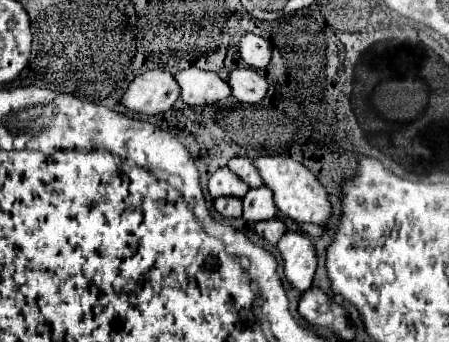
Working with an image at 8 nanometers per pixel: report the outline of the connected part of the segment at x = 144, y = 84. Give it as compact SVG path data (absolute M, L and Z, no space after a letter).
M149 70L139 74L123 94L123 106L141 116L167 112L179 98L179 86L169 72Z

